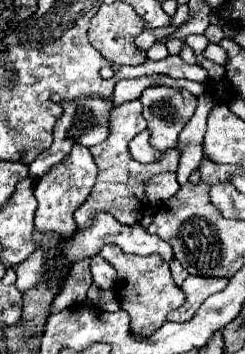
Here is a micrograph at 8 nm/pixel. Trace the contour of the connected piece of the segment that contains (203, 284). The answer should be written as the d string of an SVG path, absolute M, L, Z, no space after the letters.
M188 276L182 284L182 292L186 294L186 302L182 308L172 312L168 316L170 322L186 322L194 316L194 312L200 308L200 304L210 296L228 284L228 278L200 278L200 276Z

